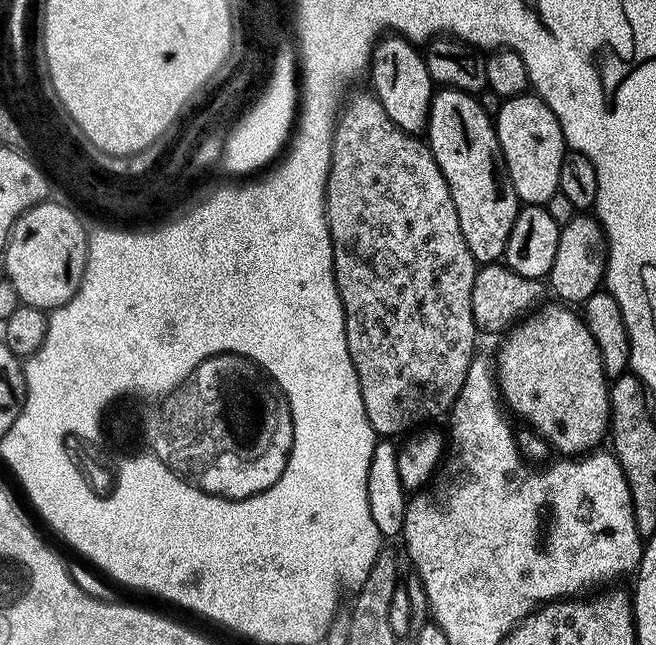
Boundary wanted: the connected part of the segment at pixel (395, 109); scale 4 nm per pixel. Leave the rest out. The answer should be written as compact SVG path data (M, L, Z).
M388 34L377 40L375 48L372 49L370 63L371 95L375 96L382 110L386 110L390 122L394 122L398 130L409 134L420 134L427 129L434 95L434 85L424 61L424 52L416 48L419 47L404 36Z

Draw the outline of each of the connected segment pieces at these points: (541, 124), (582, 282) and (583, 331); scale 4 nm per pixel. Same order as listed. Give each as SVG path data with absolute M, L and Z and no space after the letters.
M523 94L505 99L494 117L504 168L514 186L521 205L547 205L548 199L559 192L559 174L566 151L562 126L554 118L554 110L535 94Z
M577 214L560 229L558 251L554 253L554 266L550 266L546 277L547 287L557 301L568 306L583 306L596 292L601 291L604 284L604 271L608 268L608 240L604 237L604 227L592 214Z
M548 302L543 306L536 309L535 312L524 317L519 324L513 324L508 329L504 340L500 344L500 353L494 356L494 367L496 369L496 383L500 390L501 401L509 413L513 417L521 416L526 423L532 424L532 428L544 440L549 440L554 447L557 448L557 453L563 454L568 458L575 458L581 454L587 454L593 450L599 449L600 444L605 443L606 437L609 435L610 429L608 427L608 419L610 418L610 398L608 397L608 385L610 378L604 373L602 366L602 354L598 354L598 342L594 342L594 334L590 334L590 330L584 324L583 315L577 314L576 316L571 307L565 306L560 302Z

